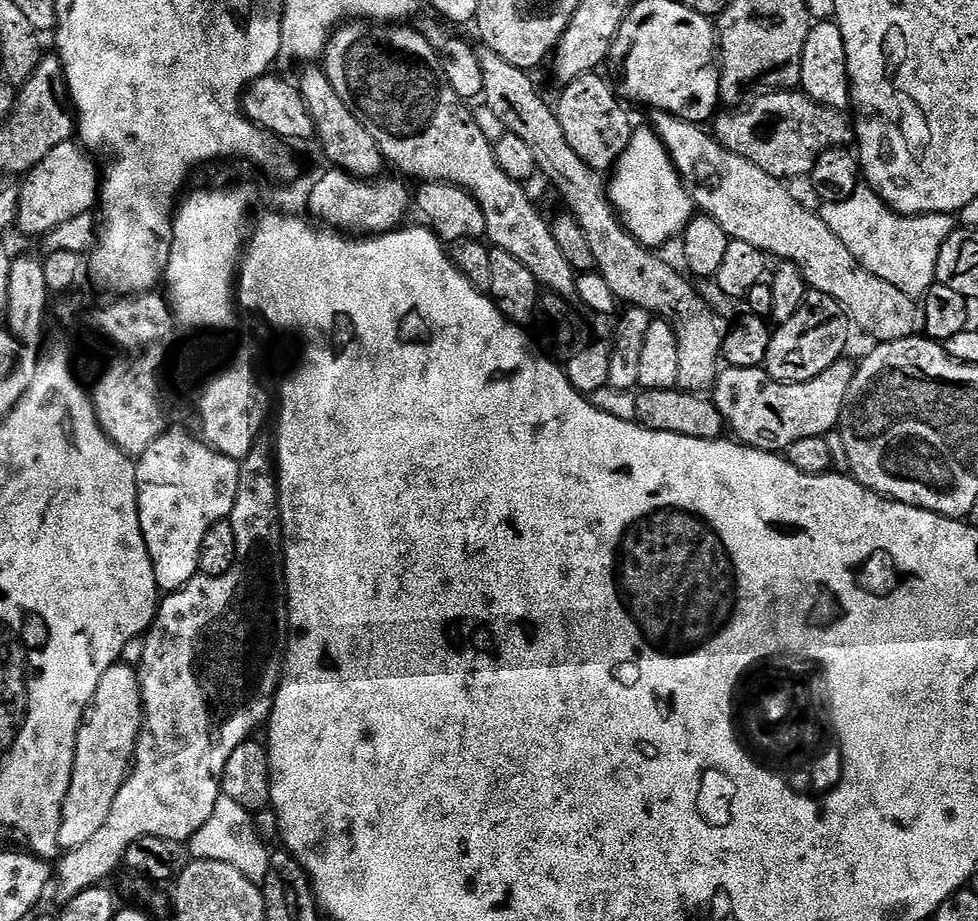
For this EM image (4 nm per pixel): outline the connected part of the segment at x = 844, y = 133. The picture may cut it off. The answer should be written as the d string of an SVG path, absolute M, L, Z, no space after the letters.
M799 90L765 92L739 110L724 111L711 121L714 139L727 152L754 162L758 170L766 170L776 180L793 182L799 176L807 177L822 153L851 145L854 140L853 121L847 120L841 109L822 106Z

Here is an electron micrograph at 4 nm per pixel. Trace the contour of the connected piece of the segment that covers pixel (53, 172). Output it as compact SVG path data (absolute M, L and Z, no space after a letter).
M72 140L62 142L62 146L54 146L54 150L50 150L50 154L46 154L46 158L42 158L42 162L38 162L38 166L31 168L23 177L24 184L19 185L20 201L16 207L15 227L21 228L28 236L40 238L44 233L54 230L54 226L58 226L62 222L70 222L70 218L78 218L78 214L92 212L98 204L102 179L101 169L98 164L96 168L95 162L97 163L93 153Z

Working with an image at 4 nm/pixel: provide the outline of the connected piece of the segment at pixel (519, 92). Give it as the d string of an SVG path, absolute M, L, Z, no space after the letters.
M477 47L476 57L482 68L483 103L494 110L505 132L518 134L518 138L526 141L537 173L556 187L557 194L564 199L563 207L582 226L582 234L586 234L586 243L594 254L596 271L606 278L617 301L642 307L653 317L661 316L672 323L671 335L676 342L675 383L685 392L700 394L711 389L722 367L726 335L726 324L720 321L719 314L700 297L684 272L670 269L655 251L645 248L625 230L608 199L605 177L574 154L570 142L566 142L566 134L562 134L562 122L558 122L555 107L540 97L535 82L528 77L531 75L523 68L510 66L506 58L498 58L492 48Z

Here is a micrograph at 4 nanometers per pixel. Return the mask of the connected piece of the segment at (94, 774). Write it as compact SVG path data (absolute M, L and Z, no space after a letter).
M123 662L111 664L106 674L102 674L92 700L80 719L80 727L76 729L74 770L70 778L70 790L62 806L58 830L58 845L61 849L71 850L82 846L82 842L98 834L102 822L106 822L106 814L133 763L141 723L140 678L137 669Z

